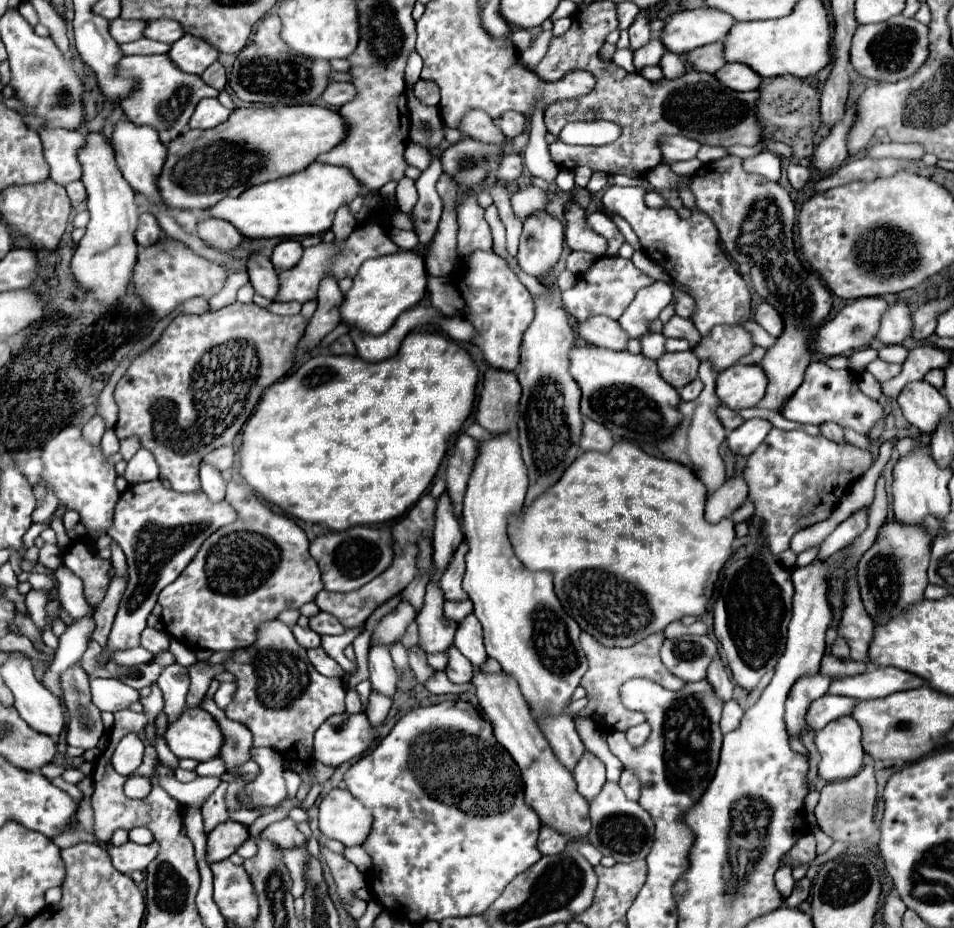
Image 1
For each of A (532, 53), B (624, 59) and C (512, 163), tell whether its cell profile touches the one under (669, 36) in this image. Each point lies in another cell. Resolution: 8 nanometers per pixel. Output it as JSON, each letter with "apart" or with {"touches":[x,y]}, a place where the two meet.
{"A":"apart","B":"apart","C":"apart"}

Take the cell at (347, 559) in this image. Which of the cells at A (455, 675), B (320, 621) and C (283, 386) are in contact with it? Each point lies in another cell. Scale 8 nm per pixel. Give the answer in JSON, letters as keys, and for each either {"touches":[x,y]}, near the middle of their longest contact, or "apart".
{"A":"apart","B":"apart","C":{"touches":[353,526]}}

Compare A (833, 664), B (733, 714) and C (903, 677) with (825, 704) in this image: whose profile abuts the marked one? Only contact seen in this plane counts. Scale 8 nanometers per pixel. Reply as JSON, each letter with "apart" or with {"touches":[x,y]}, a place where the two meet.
{"A":"apart","B":"apart","C":{"touches":[842,695]}}

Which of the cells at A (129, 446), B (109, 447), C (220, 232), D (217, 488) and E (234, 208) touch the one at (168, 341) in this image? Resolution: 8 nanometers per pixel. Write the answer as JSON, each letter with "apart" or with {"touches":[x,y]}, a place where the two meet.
{"A":{"touches":[132,437]},"B":{"touches":[115,433]},"C":"apart","D":{"touches":[198,475]},"E":"apart"}

